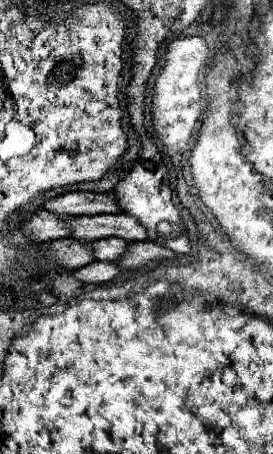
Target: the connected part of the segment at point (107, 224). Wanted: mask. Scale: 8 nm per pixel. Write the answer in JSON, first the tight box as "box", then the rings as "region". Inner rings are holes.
{"box":[69,214,147,242],"region":[[[97,214],[97,216],[69,216],[69,228],[73,228],[75,240],[101,240],[101,238],[123,238],[127,242],[147,240],[147,232],[135,218],[125,214]]]}

